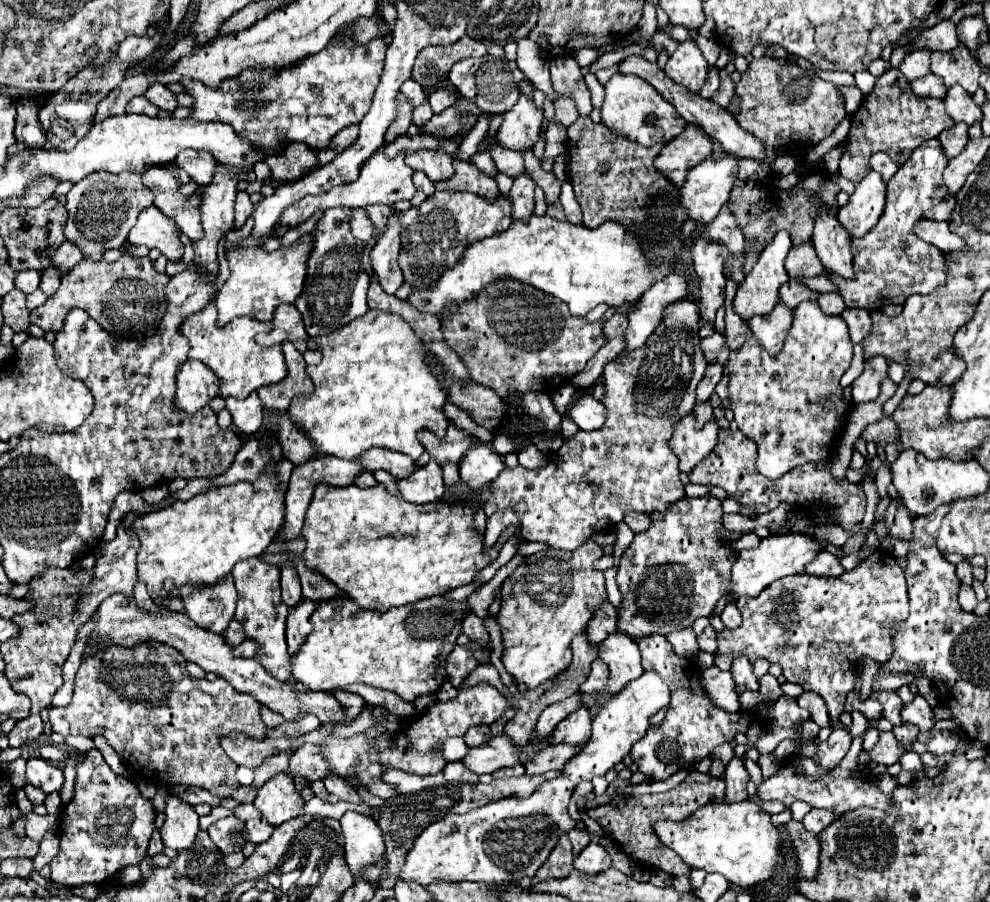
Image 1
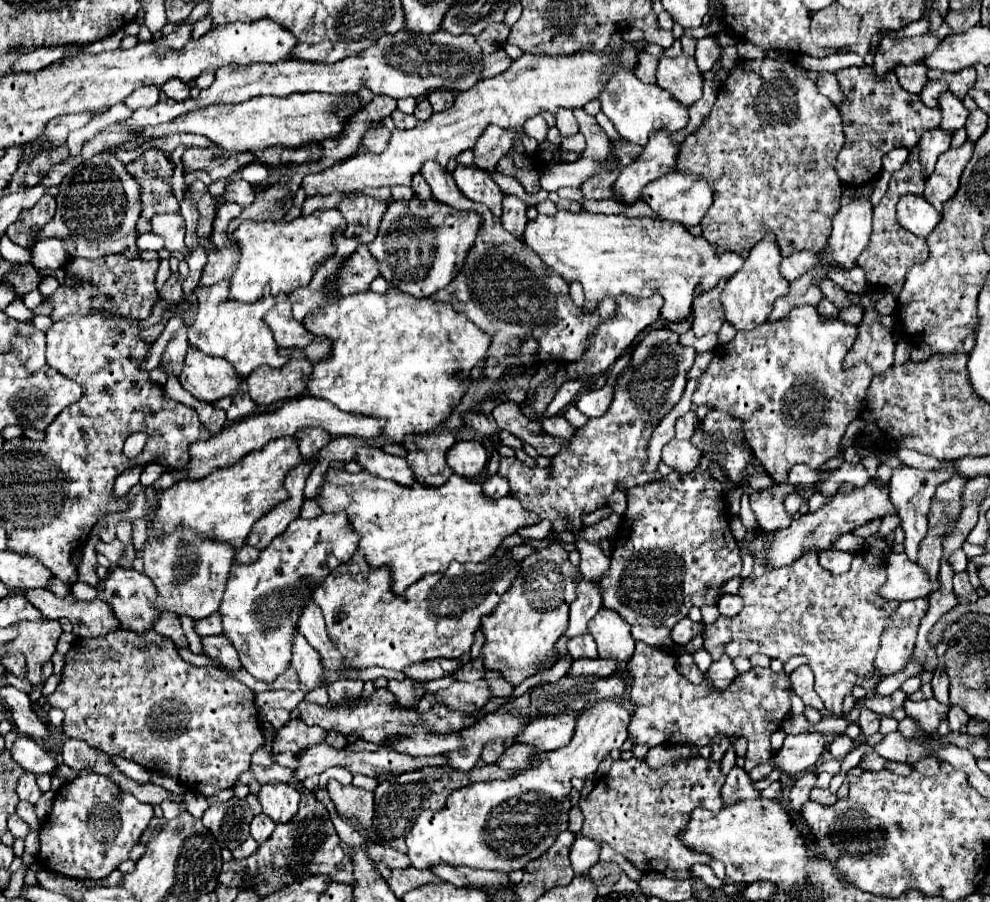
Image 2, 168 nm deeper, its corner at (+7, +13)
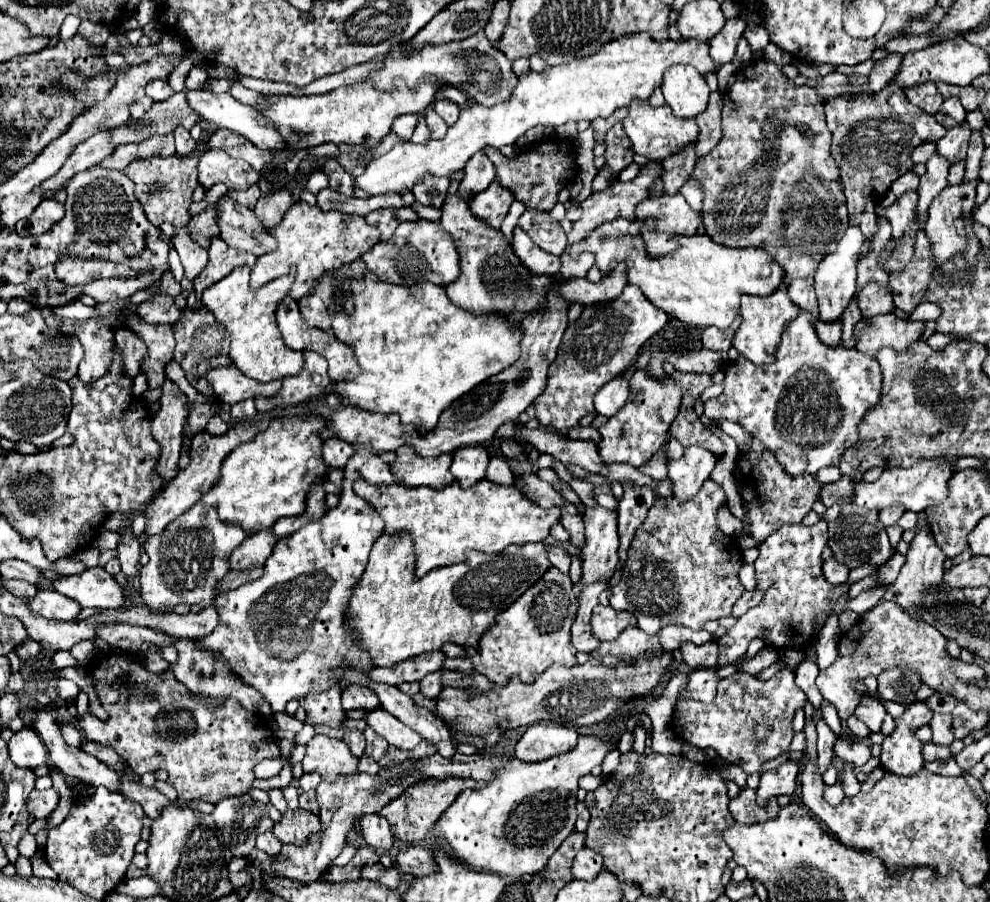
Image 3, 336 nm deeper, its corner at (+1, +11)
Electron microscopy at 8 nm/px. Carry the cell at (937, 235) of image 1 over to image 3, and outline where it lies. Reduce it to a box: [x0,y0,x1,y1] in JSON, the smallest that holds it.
[875,191,917,237]

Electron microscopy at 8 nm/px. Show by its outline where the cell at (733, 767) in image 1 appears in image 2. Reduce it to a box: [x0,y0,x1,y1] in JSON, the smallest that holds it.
[721,765,759,803]

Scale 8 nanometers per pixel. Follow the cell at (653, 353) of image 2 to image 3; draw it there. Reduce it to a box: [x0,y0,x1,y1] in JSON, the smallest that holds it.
[599,371,681,465]

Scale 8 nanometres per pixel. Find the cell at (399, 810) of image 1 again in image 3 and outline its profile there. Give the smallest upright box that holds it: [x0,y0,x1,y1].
[379,779,465,845]

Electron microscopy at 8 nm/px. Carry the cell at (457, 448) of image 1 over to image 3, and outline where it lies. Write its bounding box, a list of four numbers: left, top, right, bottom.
[389,447,455,489]

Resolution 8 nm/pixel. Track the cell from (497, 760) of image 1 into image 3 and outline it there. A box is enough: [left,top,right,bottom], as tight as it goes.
[363,709,421,751]

